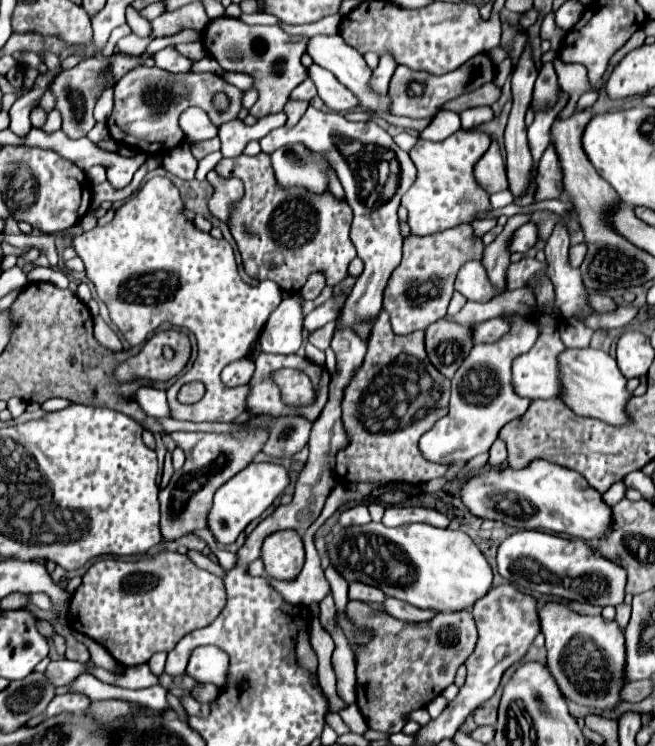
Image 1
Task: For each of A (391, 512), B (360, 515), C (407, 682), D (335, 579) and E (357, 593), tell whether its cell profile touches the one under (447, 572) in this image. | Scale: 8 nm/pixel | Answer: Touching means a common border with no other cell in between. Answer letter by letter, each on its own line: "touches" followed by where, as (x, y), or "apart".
A: touches (414, 522)
B: touches (352, 525)
C: touches (453, 611)
D: touches (339, 573)
E: touches (370, 585)

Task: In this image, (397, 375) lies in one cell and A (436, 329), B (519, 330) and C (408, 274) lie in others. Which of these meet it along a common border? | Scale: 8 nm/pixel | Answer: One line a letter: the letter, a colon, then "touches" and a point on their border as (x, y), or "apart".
A: touches (430, 361)
B: touches (430, 429)
C: touches (393, 330)

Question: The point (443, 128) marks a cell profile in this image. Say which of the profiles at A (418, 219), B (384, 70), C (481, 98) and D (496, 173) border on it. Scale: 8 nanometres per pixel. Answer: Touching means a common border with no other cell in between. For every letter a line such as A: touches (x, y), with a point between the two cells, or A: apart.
A: touches (441, 140)
B: apart
C: touches (450, 110)
D: apart

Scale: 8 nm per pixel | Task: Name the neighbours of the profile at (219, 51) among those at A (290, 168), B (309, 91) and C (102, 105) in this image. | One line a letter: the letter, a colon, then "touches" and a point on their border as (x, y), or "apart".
A: apart
B: touches (297, 85)
C: apart

